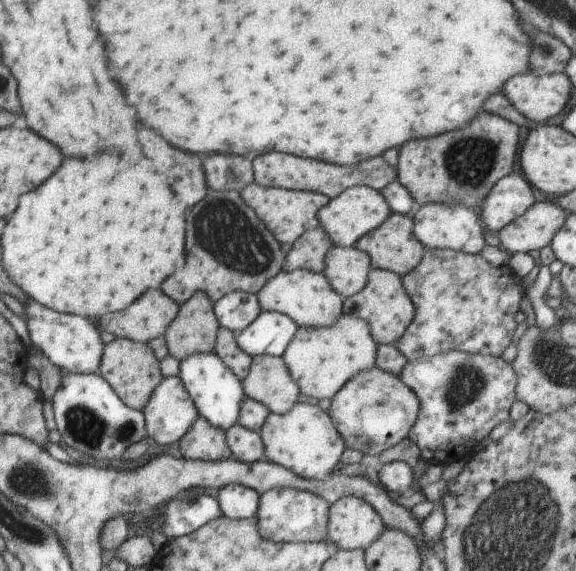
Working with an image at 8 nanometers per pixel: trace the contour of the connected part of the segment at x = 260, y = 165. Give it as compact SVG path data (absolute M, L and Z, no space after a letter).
M263 154L256 156L251 162L251 172L254 175L254 183L264 187L281 187L282 189L293 189L296 191L311 191L327 195L330 199L338 196L343 189L349 189L355 185L365 185L376 190L382 190L391 181L397 178L397 170L379 156L371 158L367 162L355 165L331 166L317 160L303 160L291 154Z

